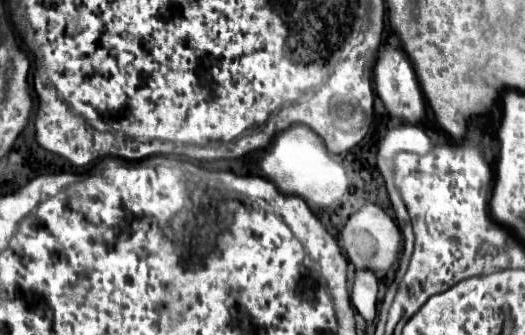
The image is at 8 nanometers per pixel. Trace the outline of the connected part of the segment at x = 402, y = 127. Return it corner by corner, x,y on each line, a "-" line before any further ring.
397,124
395,128
391,128
387,132
387,136
381,140
379,146
379,156
377,156
377,168
383,176
391,176
393,172
393,156
397,152
413,152
413,154
427,154
432,147
437,146
431,144
431,140
427,138
427,134
419,128
419,126
409,126
409,124

